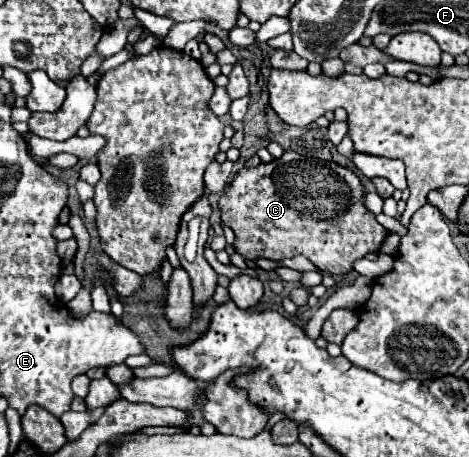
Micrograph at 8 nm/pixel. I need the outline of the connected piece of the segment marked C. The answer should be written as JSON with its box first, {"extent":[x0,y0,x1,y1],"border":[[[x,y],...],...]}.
{"extent":[219,152,385,274],"border":[[[285,152],[279,160],[273,160],[269,164],[259,164],[257,168],[241,168],[235,178],[231,180],[231,184],[227,186],[227,190],[223,192],[223,196],[219,198],[219,210],[221,210],[221,220],[223,224],[227,224],[233,232],[235,232],[235,242],[233,248],[237,254],[241,254],[245,260],[259,260],[259,258],[267,258],[267,260],[285,260],[285,258],[293,258],[297,254],[309,258],[321,272],[325,274],[347,274],[353,270],[353,262],[363,258],[369,252],[377,252],[377,248],[381,248],[381,240],[385,240],[385,228],[375,220],[375,214],[371,214],[365,206],[363,206],[363,184],[359,180],[359,176],[355,172],[351,172],[349,168],[343,168],[335,162],[323,162],[323,160],[311,160],[305,158],[297,152]]]}

